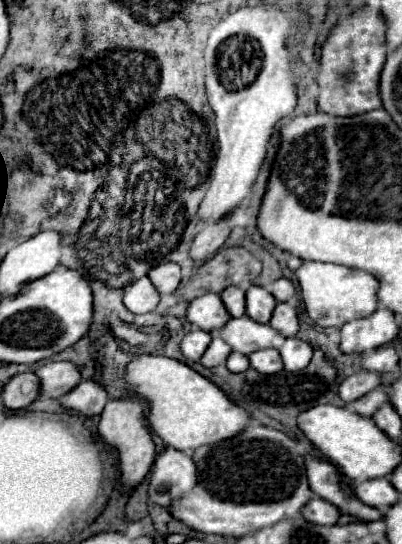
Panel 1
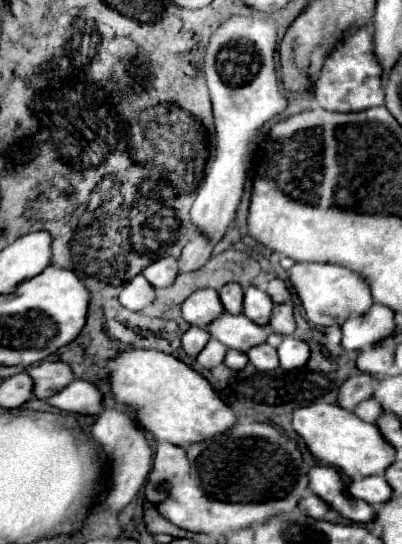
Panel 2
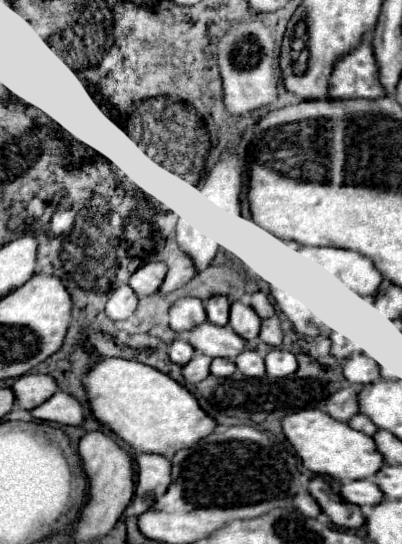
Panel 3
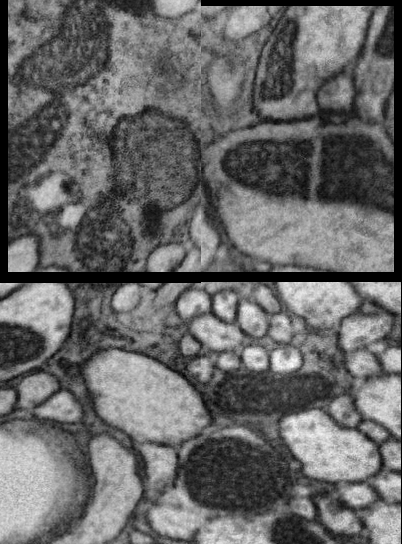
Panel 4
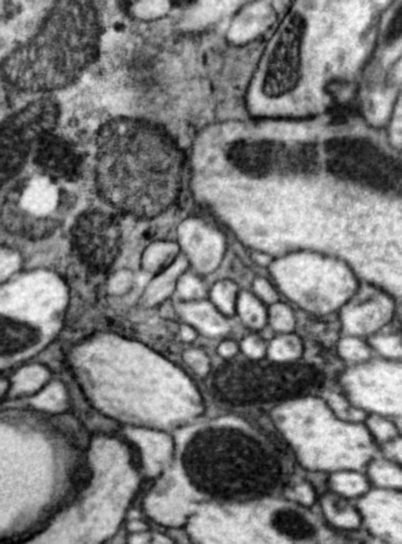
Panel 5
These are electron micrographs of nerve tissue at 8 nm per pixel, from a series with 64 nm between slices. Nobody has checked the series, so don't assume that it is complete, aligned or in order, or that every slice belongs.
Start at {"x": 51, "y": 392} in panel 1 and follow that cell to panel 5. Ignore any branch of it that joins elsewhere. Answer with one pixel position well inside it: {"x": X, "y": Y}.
{"x": 28, "y": 379}

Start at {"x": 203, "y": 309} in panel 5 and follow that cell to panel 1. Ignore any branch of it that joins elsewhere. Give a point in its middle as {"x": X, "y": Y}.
{"x": 244, "y": 335}

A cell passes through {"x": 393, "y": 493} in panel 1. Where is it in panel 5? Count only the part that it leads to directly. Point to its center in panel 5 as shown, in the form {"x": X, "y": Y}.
{"x": 350, "y": 485}

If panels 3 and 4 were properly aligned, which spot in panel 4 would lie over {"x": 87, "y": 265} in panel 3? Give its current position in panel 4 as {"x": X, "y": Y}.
{"x": 102, "y": 256}

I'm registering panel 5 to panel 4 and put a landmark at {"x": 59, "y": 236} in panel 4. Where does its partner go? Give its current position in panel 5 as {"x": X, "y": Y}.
{"x": 52, "y": 236}

